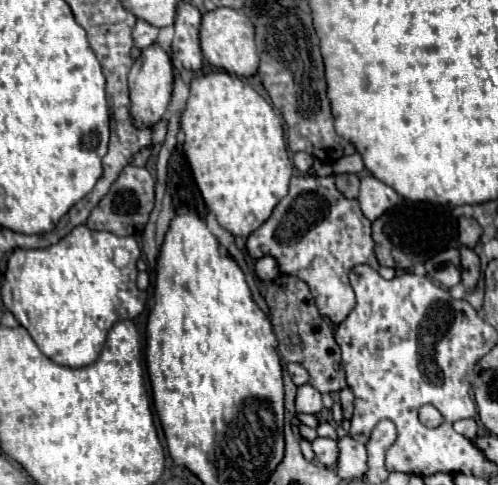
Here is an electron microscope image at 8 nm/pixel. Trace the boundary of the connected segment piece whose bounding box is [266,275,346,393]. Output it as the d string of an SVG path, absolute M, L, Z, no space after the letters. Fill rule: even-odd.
M280 275L278 279L274 279L268 285L266 303L270 309L268 317L272 323L276 341L280 343L278 353L280 353L282 361L300 363L310 375L308 383L312 387L316 387L320 393L342 391L346 387L346 373L344 373L342 361L340 361L340 347L334 339L334 333L332 333L328 321L318 313L308 285L304 281L300 281L298 277Z

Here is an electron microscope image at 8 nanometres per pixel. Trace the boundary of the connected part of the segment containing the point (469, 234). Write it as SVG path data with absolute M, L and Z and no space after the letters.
M466 217L458 221L458 231L460 231L460 243L470 249L474 249L474 245L482 235L482 227L474 219L466 219Z

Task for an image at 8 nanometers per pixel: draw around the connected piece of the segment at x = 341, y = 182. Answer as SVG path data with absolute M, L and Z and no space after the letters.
M350 173L336 175L336 187L344 197L356 199L358 197L358 189L360 189L360 179L356 175L350 175Z

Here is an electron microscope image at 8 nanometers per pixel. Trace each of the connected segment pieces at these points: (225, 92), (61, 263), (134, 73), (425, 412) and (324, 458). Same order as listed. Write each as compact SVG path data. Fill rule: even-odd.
M210 71L192 77L190 99L182 113L180 125L186 135L184 155L208 211L234 237L248 237L254 229L258 229L258 225L262 225L270 217L278 201L288 193L288 183L294 167L286 153L281 117L262 95L258 95L248 83L240 81L236 75L230 75L226 71Z
M86 225L74 227L56 245L44 249L14 249L8 257L8 267L2 283L2 301L8 311L14 313L18 323L32 335L40 351L58 365L86 367L98 359L98 353L106 341L110 327L124 319L138 317L146 307L146 291L136 287L136 261L140 247L134 237L118 237L108 231L92 231ZM124 247L130 251L130 263L118 269L112 263L112 251Z
M152 43L150 47L140 51L140 57L134 61L130 75L128 75L128 85L130 85L130 103L132 103L132 117L136 119L136 125L140 127L152 127L156 125L170 103L172 97L172 59L170 53L164 51L158 43Z
M424 405L419 410L419 419L427 426L437 427L439 425L439 411L431 405Z
M318 437L316 441L312 441L312 449L314 449L316 459L318 459L322 465L326 465L326 467L334 467L334 465L336 465L338 445L336 445L334 439Z

